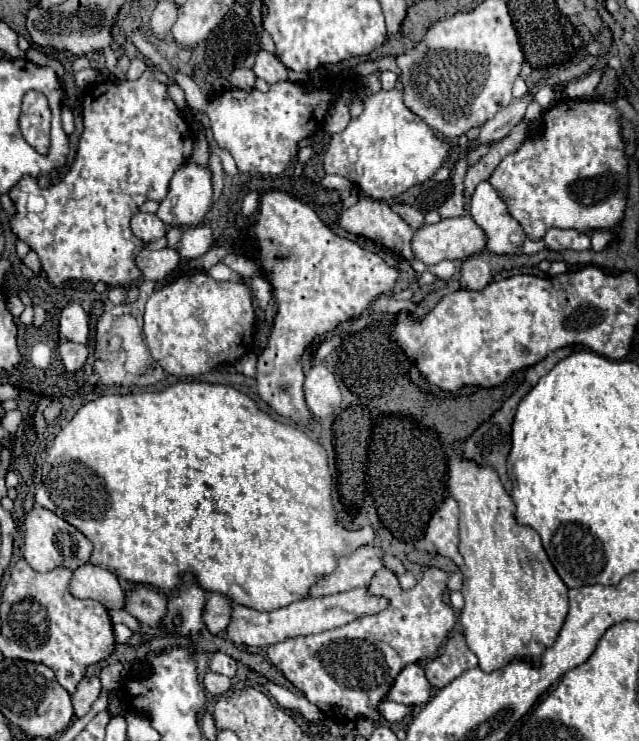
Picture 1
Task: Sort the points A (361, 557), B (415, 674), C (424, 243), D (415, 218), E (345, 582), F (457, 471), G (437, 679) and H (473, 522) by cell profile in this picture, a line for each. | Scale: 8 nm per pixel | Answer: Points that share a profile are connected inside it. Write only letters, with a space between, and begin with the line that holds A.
A E
B
C
D
F H
G

